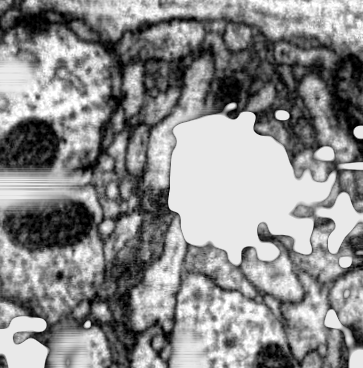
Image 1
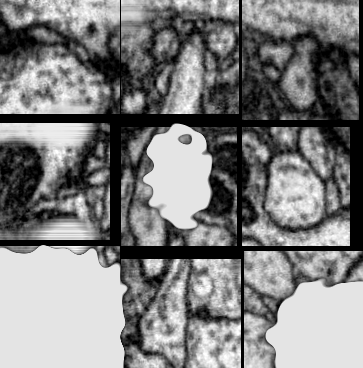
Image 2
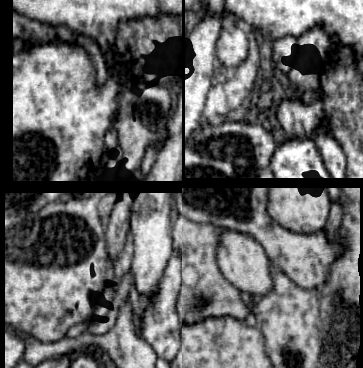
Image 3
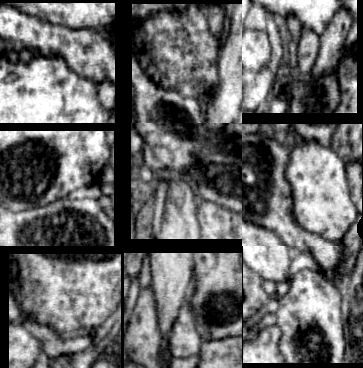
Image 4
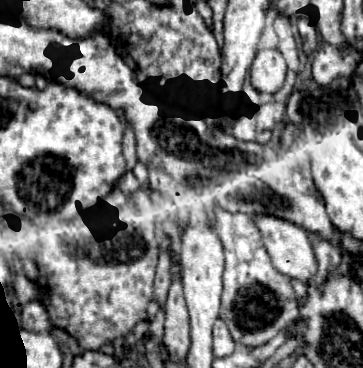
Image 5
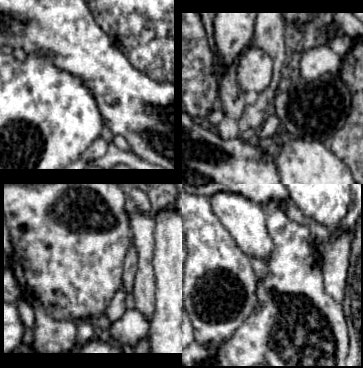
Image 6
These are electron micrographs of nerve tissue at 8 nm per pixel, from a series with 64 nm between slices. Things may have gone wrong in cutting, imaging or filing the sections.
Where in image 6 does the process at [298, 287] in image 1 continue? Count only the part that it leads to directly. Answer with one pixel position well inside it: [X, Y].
[245, 220]

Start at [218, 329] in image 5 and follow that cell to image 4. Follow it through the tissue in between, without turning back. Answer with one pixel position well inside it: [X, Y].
[185, 342]

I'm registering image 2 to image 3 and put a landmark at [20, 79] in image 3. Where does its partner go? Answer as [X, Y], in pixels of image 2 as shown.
[7, 85]

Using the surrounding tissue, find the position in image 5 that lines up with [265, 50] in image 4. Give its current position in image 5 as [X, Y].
[279, 67]

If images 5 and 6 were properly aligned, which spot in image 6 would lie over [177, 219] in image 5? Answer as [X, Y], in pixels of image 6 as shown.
[150, 194]

